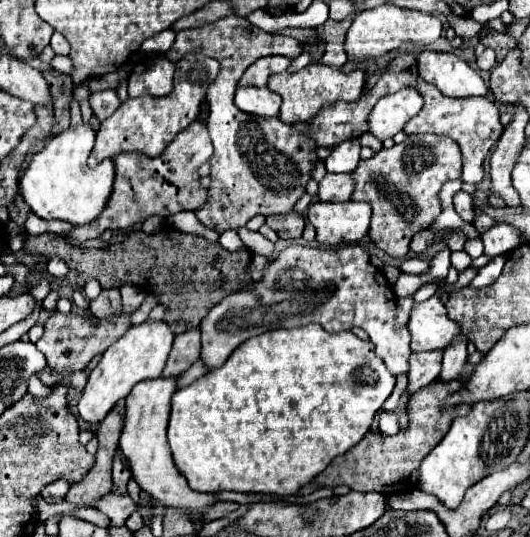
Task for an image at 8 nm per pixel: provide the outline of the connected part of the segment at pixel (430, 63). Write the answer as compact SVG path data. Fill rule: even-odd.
M424 50L418 56L418 72L426 82L434 84L442 94L452 98L486 96L488 92L480 72L470 68L454 52Z

